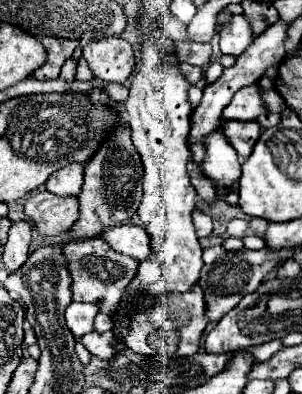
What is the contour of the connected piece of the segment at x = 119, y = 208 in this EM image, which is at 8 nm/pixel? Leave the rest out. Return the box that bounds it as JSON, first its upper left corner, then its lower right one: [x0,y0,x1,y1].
[68,127,142,241]

